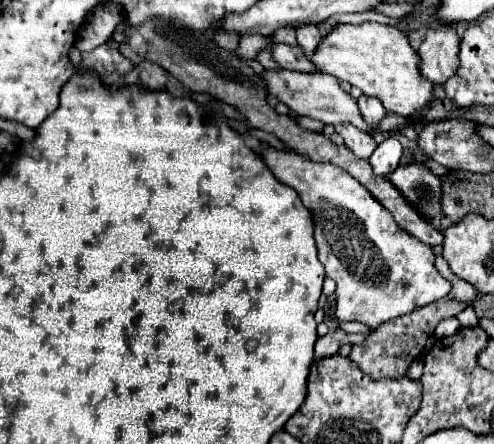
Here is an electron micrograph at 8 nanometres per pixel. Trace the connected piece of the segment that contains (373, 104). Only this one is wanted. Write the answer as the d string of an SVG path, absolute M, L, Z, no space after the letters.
M361 95L357 103L359 103L359 109L361 109L361 115L363 115L365 123L369 125L369 131L373 133L373 131L377 129L377 125L381 123L381 119L387 115L385 109L381 107L381 101L377 101L377 99L367 99L365 95Z

